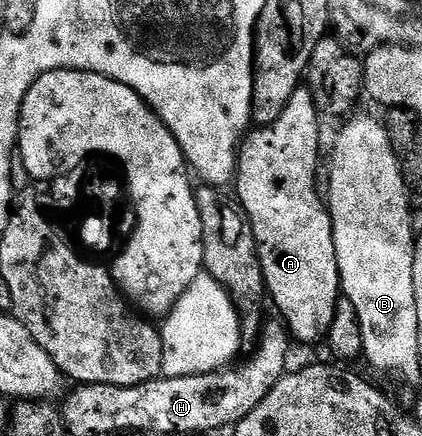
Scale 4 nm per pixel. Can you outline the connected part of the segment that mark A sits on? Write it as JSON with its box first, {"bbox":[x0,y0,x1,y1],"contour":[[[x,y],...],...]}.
{"bbox":[234,88,342,343],"contour":[[[307,88],[296,90],[282,116],[278,116],[274,124],[256,126],[243,139],[236,160],[234,187],[239,209],[256,238],[264,285],[270,295],[270,302],[272,298],[277,312],[281,314],[277,315],[295,341],[297,338],[300,342],[323,343],[328,337],[328,329],[334,320],[334,308],[342,291],[334,252],[332,215],[328,212],[321,191],[320,194],[316,191],[316,169],[320,166],[320,121],[322,115],[314,104],[311,92]]]}

